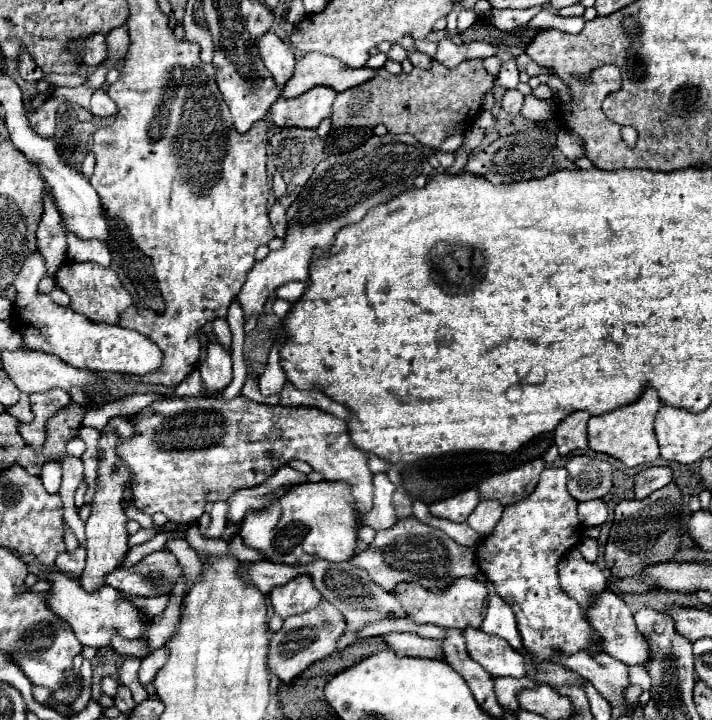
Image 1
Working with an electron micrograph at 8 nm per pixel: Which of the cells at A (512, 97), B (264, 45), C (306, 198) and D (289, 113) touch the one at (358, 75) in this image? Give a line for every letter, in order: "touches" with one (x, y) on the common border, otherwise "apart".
A: apart
B: touches (291, 74)
C: apart
D: touches (309, 89)

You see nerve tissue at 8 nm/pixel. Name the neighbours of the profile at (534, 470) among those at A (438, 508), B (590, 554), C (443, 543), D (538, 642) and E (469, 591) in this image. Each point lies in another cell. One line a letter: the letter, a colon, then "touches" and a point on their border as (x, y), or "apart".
A: touches (478, 493)
B: apart
C: apart
D: touches (531, 492)
E: apart

